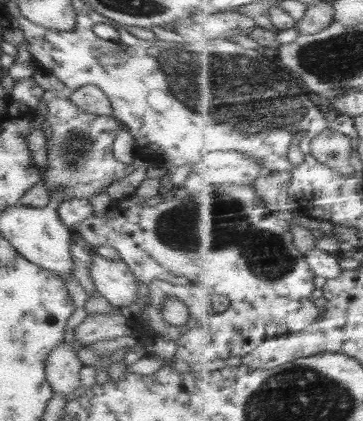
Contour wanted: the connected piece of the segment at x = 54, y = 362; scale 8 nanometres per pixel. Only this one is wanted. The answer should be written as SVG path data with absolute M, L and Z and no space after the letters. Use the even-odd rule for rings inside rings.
M66 341L58 342L46 358L45 376L53 392L74 395L82 390L80 386L80 361L73 346Z

